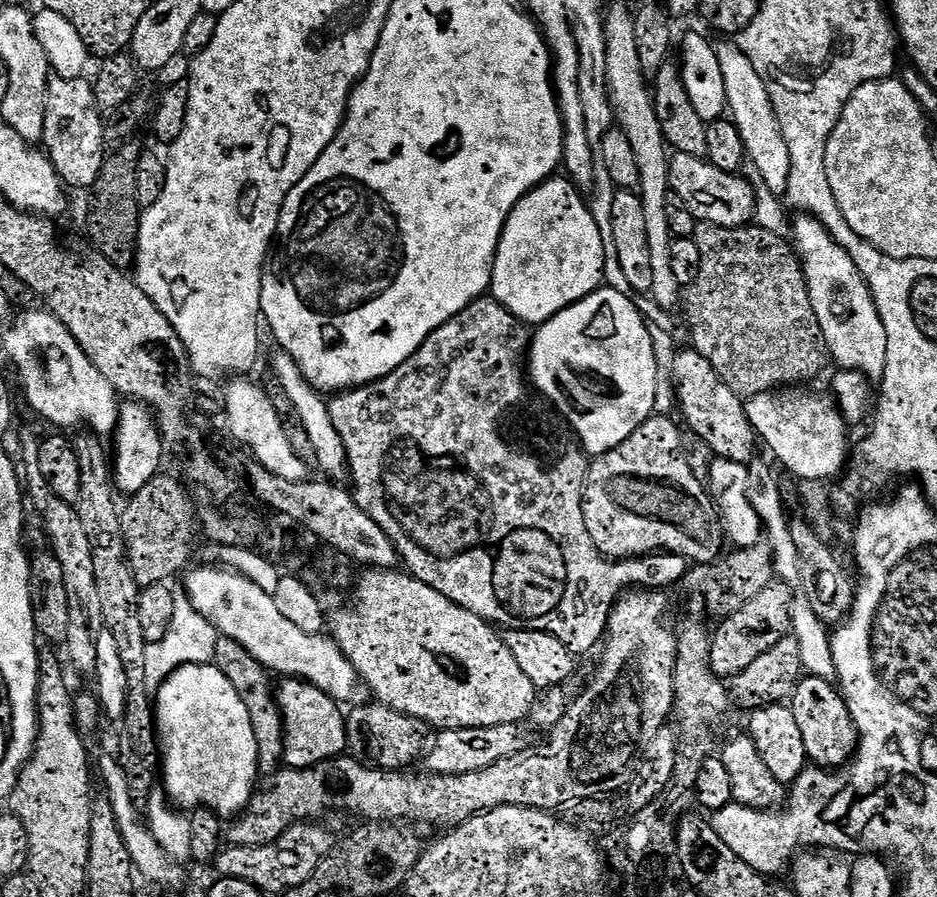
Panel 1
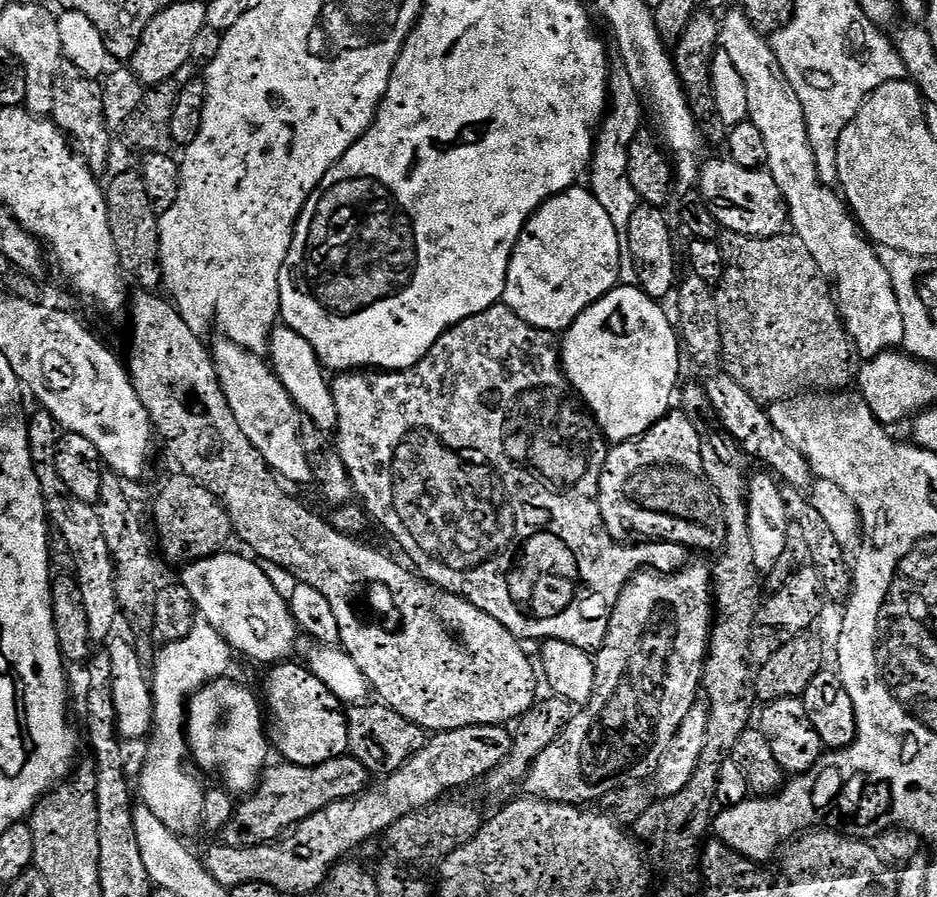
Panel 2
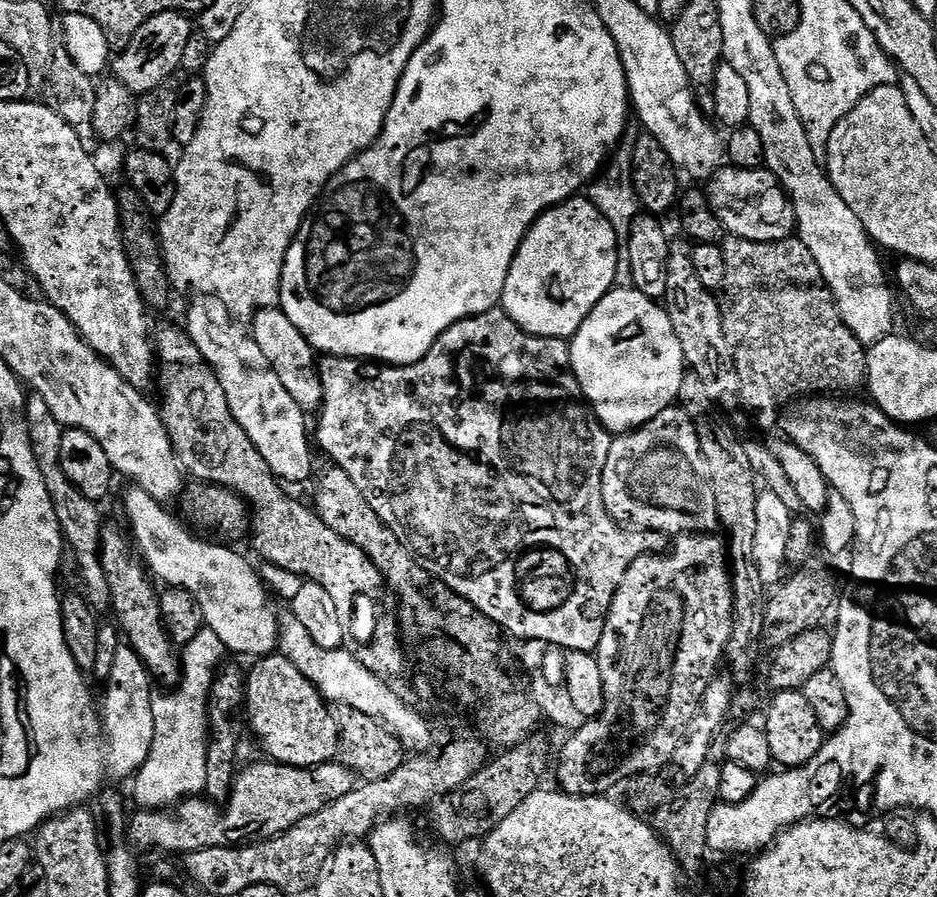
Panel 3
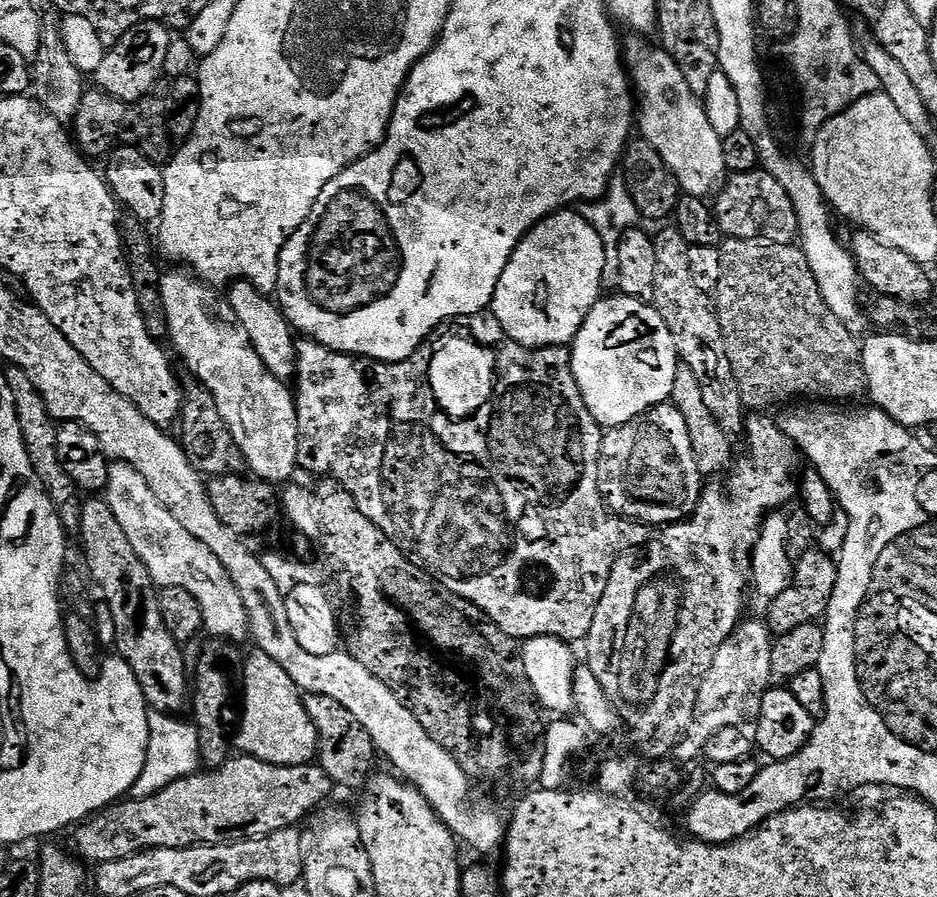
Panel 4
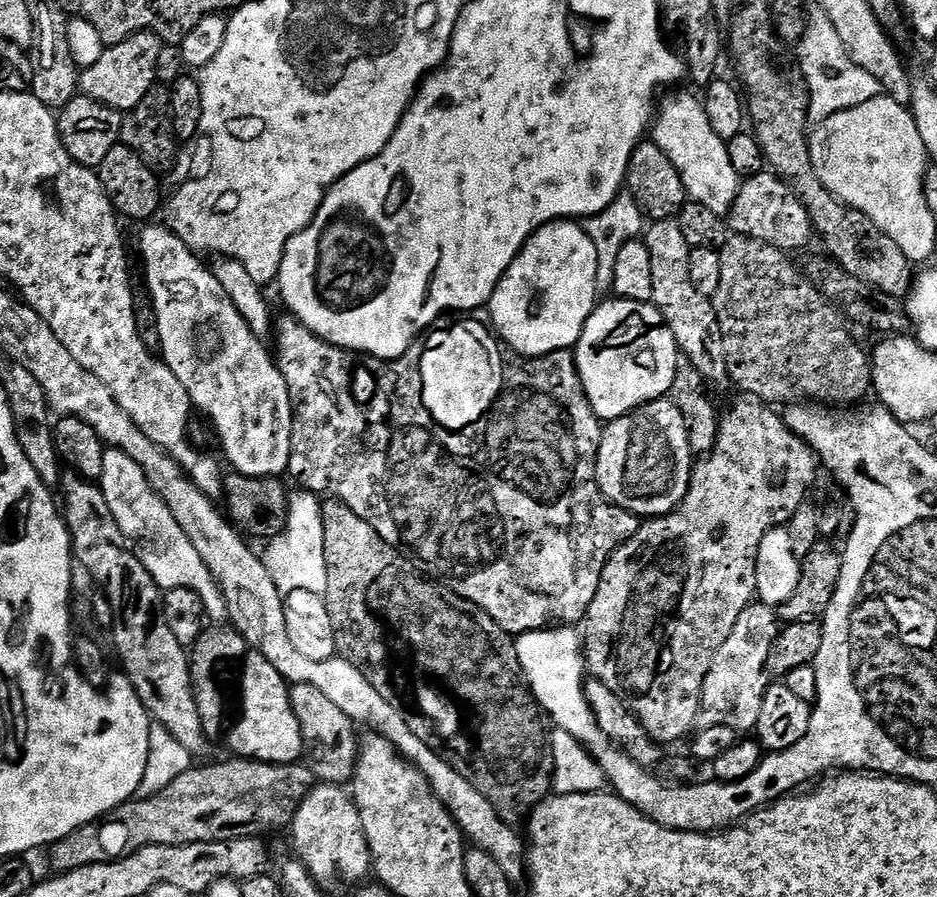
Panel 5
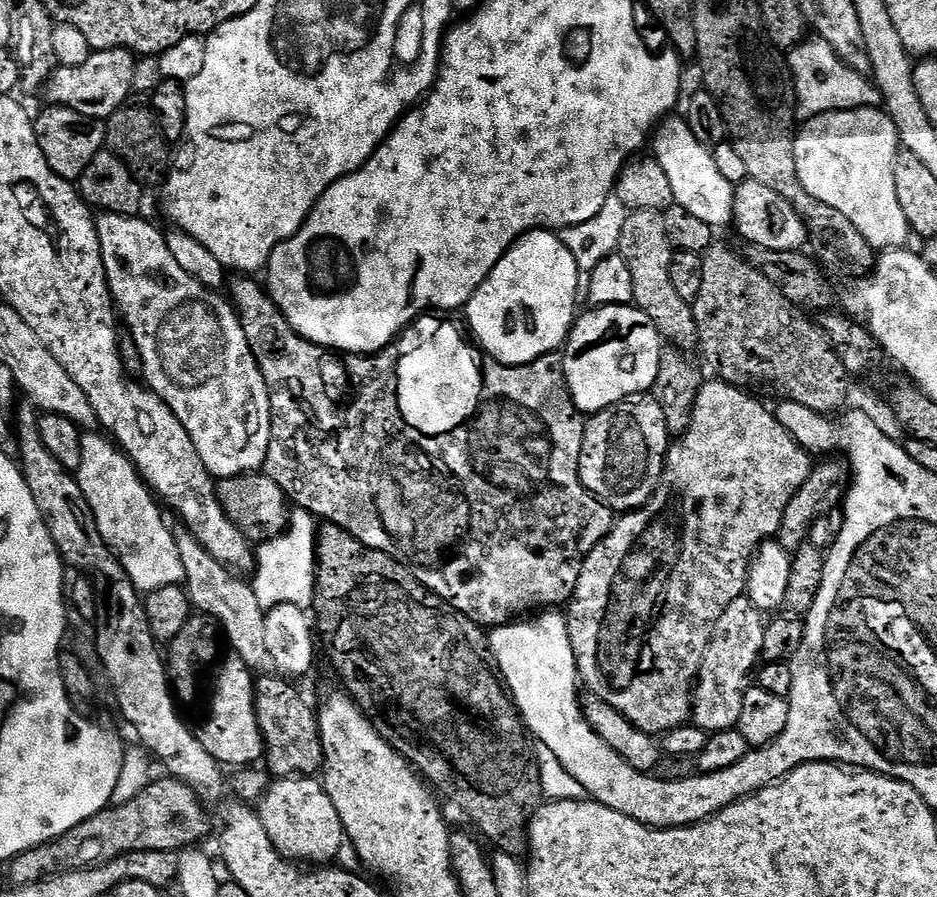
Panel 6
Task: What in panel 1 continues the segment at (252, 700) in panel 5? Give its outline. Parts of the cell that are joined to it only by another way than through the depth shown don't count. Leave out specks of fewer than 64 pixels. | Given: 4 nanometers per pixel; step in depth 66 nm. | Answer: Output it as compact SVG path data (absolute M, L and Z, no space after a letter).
M286 678L280 683L276 699L283 711L285 735L282 756L287 760L285 763L291 768L312 768L341 757L348 744L348 728L341 705L320 688L299 678Z

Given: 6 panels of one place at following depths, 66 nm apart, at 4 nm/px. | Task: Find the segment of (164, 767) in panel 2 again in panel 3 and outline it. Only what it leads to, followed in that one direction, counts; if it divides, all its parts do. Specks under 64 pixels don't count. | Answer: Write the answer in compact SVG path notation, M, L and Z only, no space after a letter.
M195 640L181 649L180 681L171 691L173 693L152 699L154 736L145 762L132 780L134 800L141 809L163 810L204 791L209 739L208 700L224 652L221 647L210 648L200 643Z

